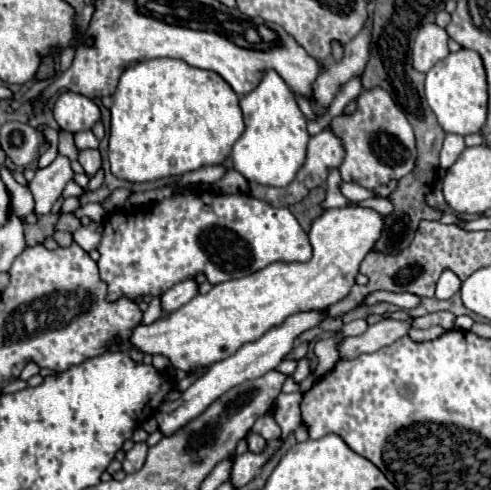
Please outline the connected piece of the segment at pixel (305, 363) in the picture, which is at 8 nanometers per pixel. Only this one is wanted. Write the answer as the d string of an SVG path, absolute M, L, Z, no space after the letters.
M300 358L300 360L298 360L298 368L296 368L296 372L292 374L294 382L300 384L308 374L310 374L310 360L308 360L308 358Z

